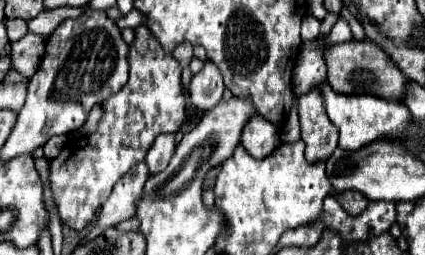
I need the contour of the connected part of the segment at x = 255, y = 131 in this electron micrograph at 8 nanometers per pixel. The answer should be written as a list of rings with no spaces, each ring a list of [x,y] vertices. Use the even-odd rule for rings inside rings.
[[[261,115],[251,117],[251,121],[243,129],[241,145],[255,157],[265,159],[269,157],[279,145],[279,127],[267,121]]]

